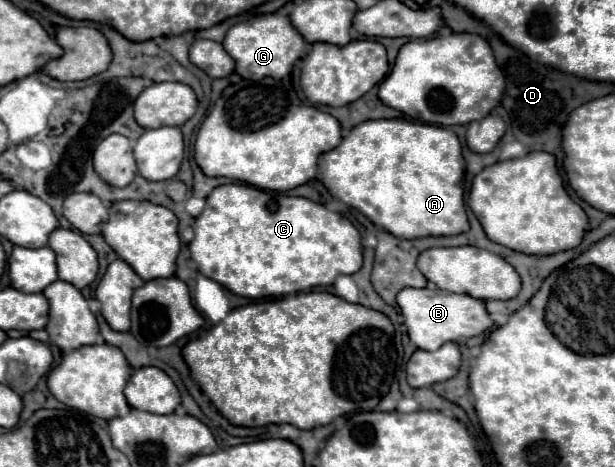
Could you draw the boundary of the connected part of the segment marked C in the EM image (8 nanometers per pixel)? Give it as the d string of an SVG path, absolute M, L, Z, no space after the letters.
M229 183L215 187L207 195L207 205L195 219L193 231L195 237L189 243L189 251L199 273L215 279L231 293L249 299L279 297L309 291L313 287L333 285L339 275L353 275L363 263L361 235L341 213L329 211L305 197L277 195L275 191L261 191L251 185Z

